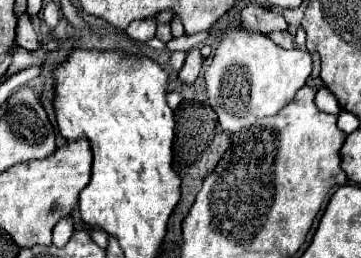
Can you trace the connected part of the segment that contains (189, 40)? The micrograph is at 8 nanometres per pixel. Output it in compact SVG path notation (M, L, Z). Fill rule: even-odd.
M196 33L196 35L183 34L181 37L172 38L166 44L166 47L171 52L180 51L186 53L194 47L202 47L206 39L208 39L208 33Z

